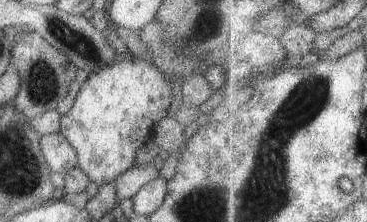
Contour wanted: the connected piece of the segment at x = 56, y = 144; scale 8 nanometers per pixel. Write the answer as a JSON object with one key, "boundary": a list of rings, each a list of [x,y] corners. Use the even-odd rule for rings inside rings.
{"boundary":[[[61,133],[40,136],[38,146],[44,162],[48,164],[52,173],[64,174],[66,170],[77,167],[75,152]]]}

